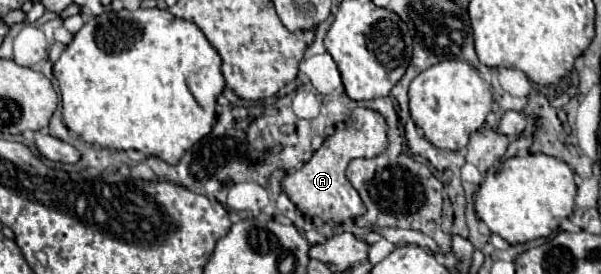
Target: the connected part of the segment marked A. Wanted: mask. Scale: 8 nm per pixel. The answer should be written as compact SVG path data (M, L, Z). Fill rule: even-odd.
M356 108L350 114L350 120L342 128L338 128L332 136L328 136L324 144L312 154L312 158L300 170L292 170L284 176L282 180L284 192L306 216L320 216L324 222L342 224L348 218L362 216L366 206L362 204L352 184L346 180L344 170L348 162L354 158L374 158L382 154L388 146L386 130L388 126L382 114L368 108Z

